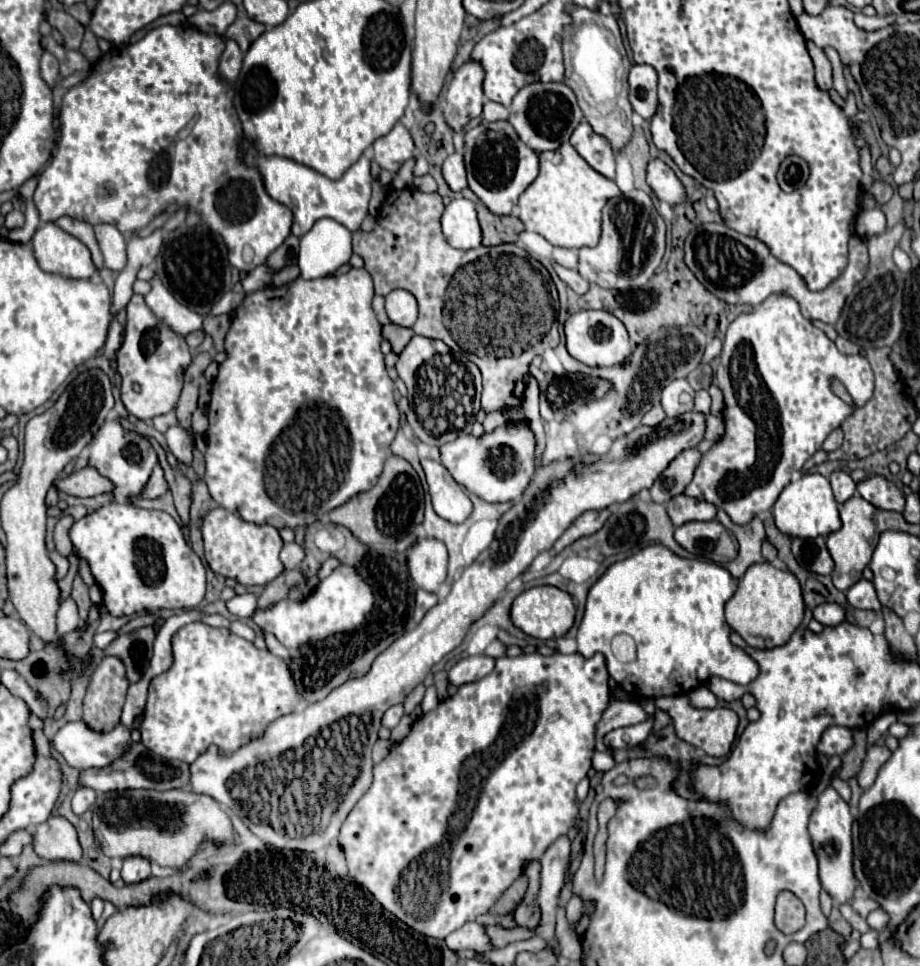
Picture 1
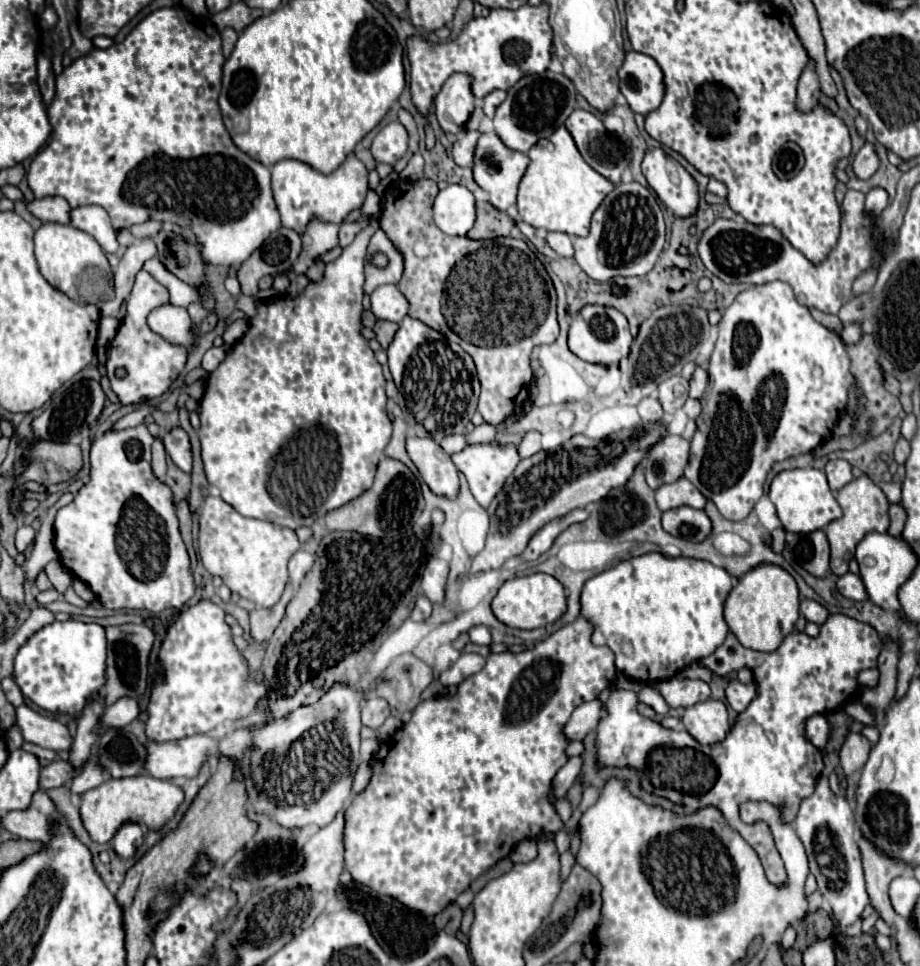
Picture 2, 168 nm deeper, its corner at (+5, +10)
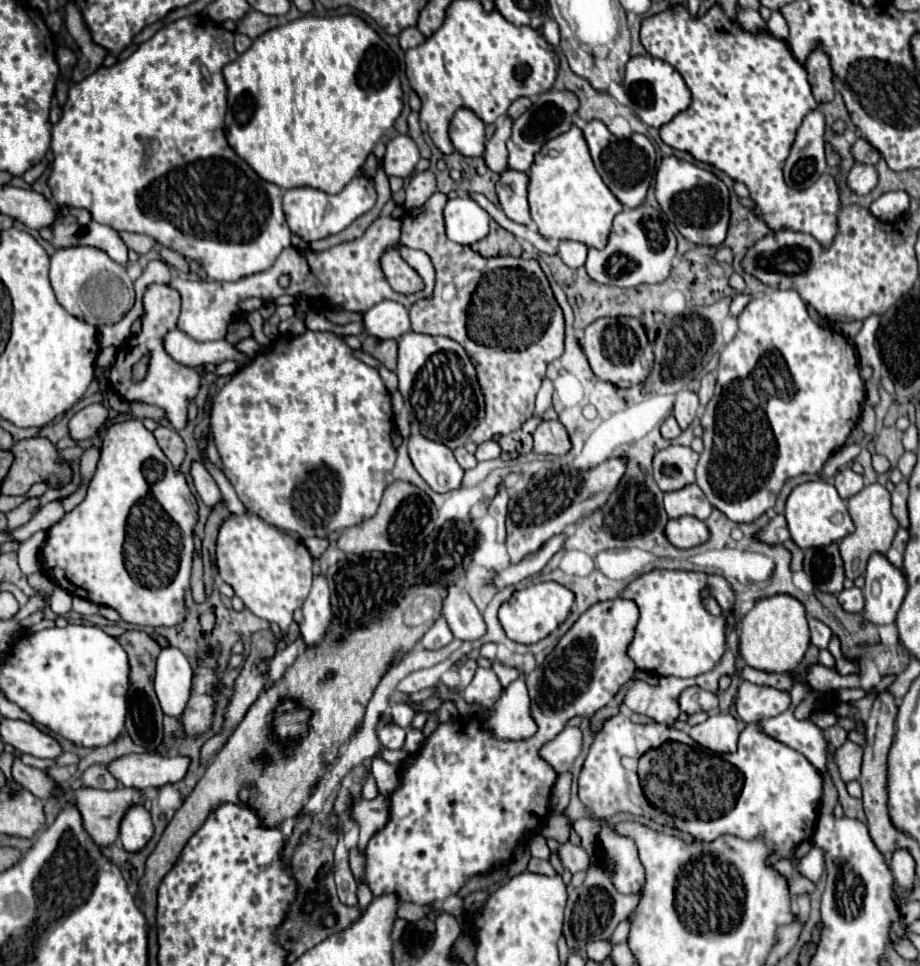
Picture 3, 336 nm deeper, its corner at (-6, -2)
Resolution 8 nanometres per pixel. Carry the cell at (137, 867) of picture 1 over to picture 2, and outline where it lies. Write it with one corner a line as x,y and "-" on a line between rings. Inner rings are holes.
126,821
118,831
116,835
112,837
112,845
114,845
114,851
122,857
122,859
130,859
136,851
136,847
142,843
142,835
144,835
144,829
140,823
134,823
134,821

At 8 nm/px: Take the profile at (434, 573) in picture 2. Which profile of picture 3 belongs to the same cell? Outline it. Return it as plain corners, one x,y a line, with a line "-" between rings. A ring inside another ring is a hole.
457,583
447,585
447,595
443,599
443,617
447,619
451,633
461,641
475,641
485,635
485,621
481,613

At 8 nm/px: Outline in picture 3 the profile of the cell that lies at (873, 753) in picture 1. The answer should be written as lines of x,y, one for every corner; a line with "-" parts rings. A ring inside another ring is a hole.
845,741
843,747
837,751
835,755
835,763
841,771
841,777
845,783
849,781
857,781
861,775
861,763
863,763
863,747
853,743
853,741

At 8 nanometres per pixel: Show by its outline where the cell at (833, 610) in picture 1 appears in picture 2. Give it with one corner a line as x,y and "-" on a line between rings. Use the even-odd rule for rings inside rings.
802,599
802,603
800,603
800,613
802,613
808,621
812,621
812,623
816,623
816,625
822,625
822,623
828,619
828,611
826,611
820,603
816,603
816,601
812,601
812,599

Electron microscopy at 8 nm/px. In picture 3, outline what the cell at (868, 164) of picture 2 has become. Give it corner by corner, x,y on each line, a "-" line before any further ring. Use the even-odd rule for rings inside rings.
857,163
849,177
847,177
847,185
857,193
857,195
867,195
869,191
873,191
879,183
879,175
877,175
877,169
875,167
867,167
867,165
861,165

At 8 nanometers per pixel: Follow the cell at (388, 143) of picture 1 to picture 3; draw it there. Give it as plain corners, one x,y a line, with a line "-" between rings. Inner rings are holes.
397,135
387,143
387,153
383,159
383,169
391,177
411,177
419,161
419,149
409,135

